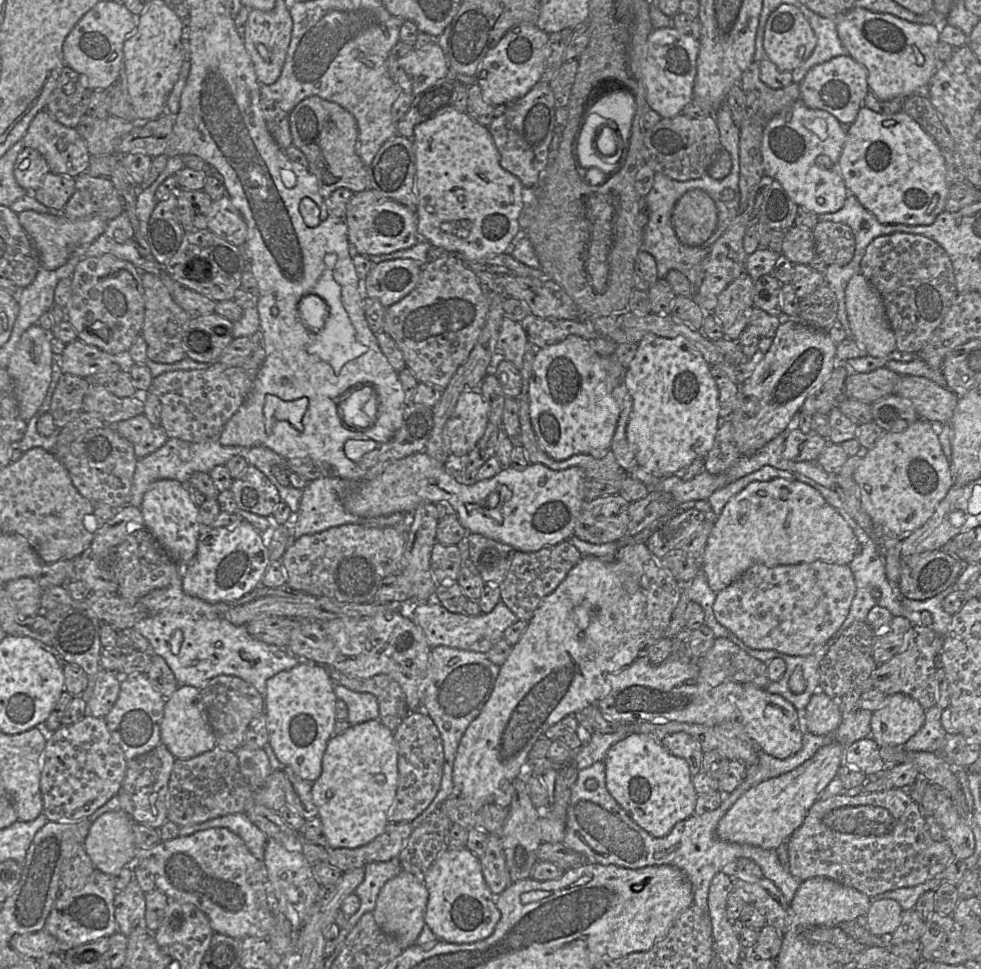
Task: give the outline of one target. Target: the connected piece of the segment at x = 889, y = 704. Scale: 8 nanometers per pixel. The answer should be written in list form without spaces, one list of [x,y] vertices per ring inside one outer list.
[[[895,693],[888,695],[873,712],[871,738],[881,746],[903,746],[925,721],[925,709],[912,697]]]

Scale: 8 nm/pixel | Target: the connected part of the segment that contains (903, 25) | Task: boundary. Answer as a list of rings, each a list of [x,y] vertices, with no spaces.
[[[853,7],[837,18],[837,33],[848,55],[865,68],[870,92],[881,100],[923,91],[940,66],[935,57],[940,26],[911,23],[891,14]]]

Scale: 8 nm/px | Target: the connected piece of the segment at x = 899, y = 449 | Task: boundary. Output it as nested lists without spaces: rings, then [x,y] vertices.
[[[920,418],[903,431],[885,432],[871,449],[864,450],[864,456],[852,479],[859,486],[863,510],[875,525],[883,528],[883,535],[904,537],[921,527],[932,516],[938,503],[953,485],[951,466],[938,439],[942,425],[944,424]]]

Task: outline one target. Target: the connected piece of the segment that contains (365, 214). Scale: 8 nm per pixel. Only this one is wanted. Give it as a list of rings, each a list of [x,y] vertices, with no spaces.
[[[372,189],[352,196],[346,206],[344,221],[348,229],[348,240],[355,254],[389,254],[408,249],[421,240],[417,231],[417,214]]]

